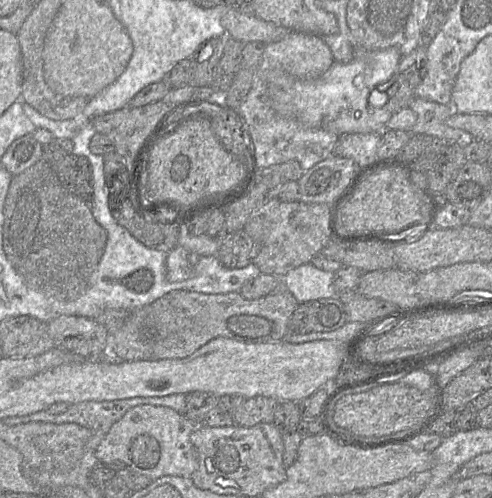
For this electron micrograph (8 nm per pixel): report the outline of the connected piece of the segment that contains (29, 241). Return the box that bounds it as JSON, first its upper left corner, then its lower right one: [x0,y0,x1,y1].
[3,158,108,301]

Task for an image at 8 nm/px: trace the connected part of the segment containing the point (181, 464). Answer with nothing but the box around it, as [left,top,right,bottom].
[95,405,199,479]

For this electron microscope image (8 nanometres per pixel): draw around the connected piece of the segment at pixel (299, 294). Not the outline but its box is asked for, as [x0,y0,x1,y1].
[281,262,337,304]

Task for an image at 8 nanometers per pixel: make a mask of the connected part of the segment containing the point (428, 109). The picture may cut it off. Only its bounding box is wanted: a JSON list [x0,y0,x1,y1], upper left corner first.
[409,97,474,145]

